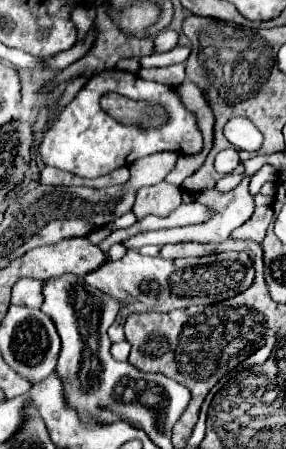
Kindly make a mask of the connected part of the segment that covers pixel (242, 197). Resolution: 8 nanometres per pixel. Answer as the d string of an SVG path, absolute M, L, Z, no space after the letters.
M246 176L232 192L228 194L220 194L216 190L204 190L196 194L196 200L202 204L208 204L214 210L214 216L198 226L182 226L182 228L170 228L170 230L156 230L156 232L144 232L144 234L136 234L132 238L128 238L126 242L122 242L128 248L142 248L146 244L176 244L176 242L224 242L238 226L242 226L252 214L254 214L254 198L249 190L250 176Z

